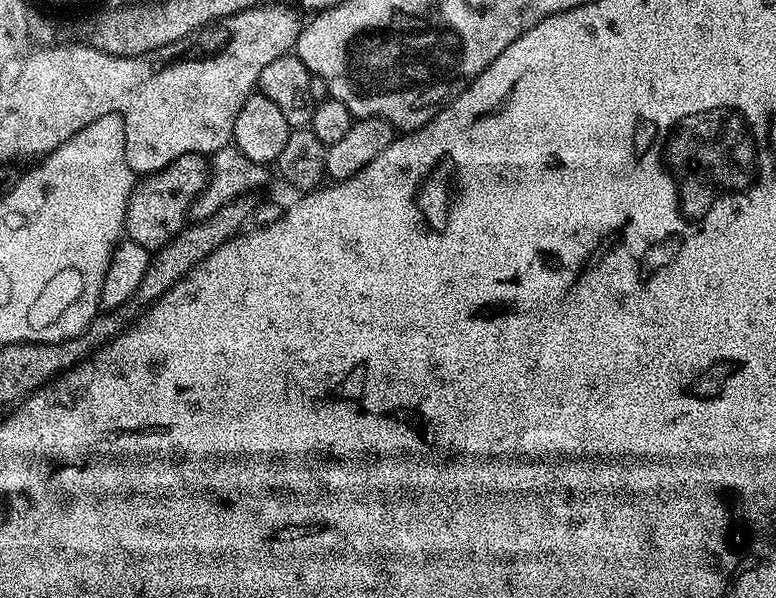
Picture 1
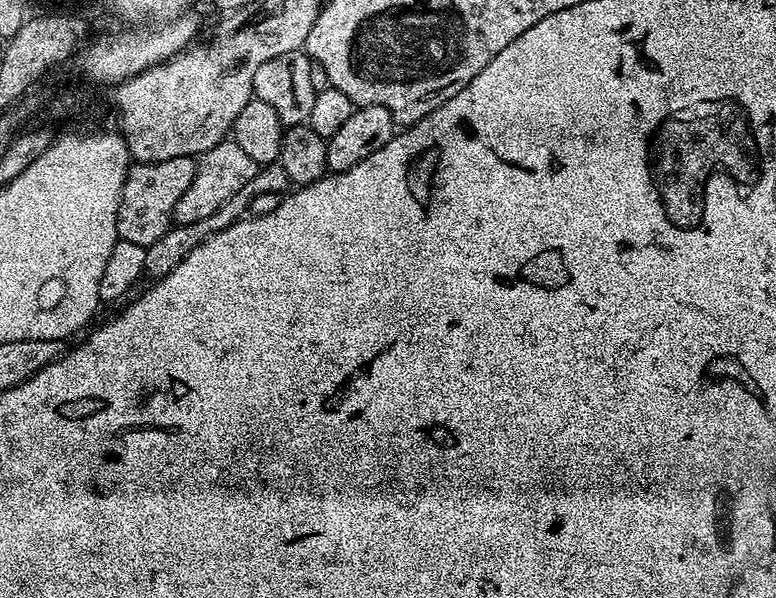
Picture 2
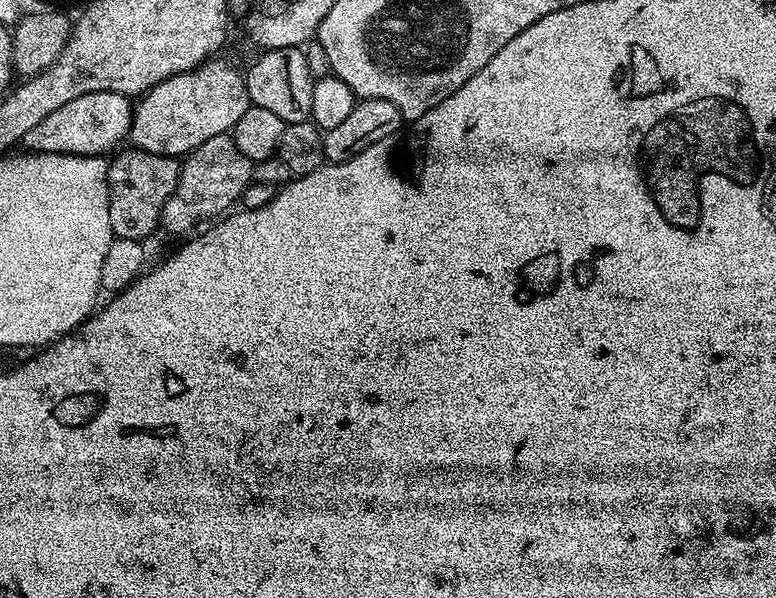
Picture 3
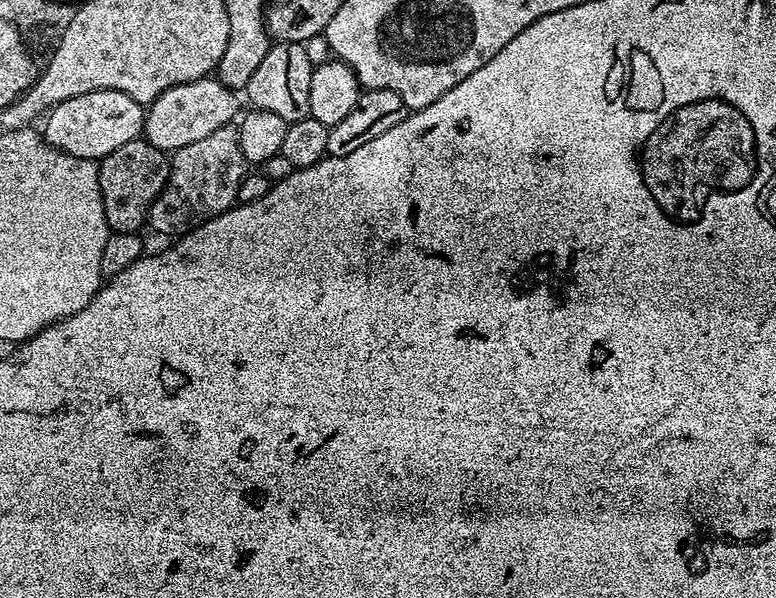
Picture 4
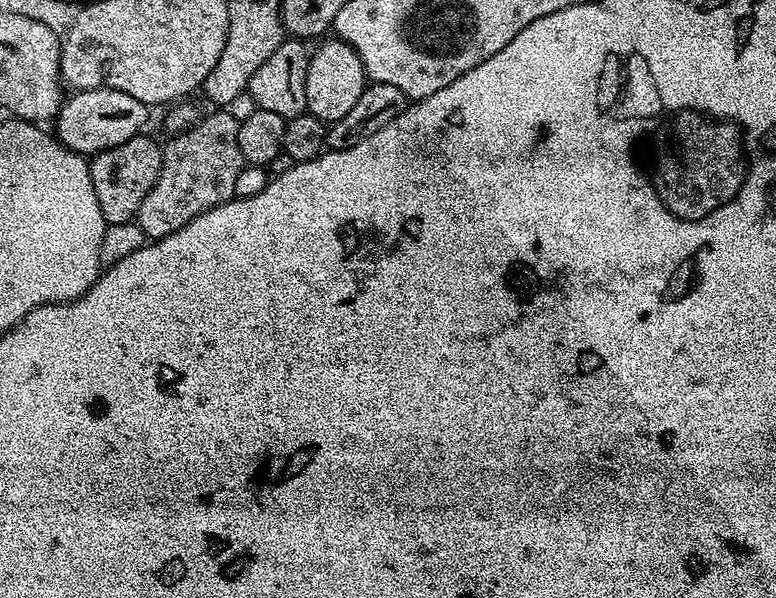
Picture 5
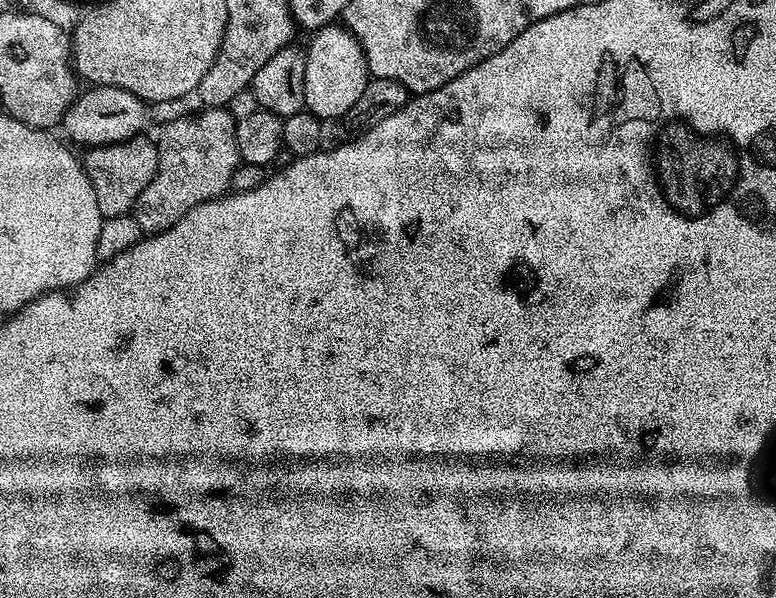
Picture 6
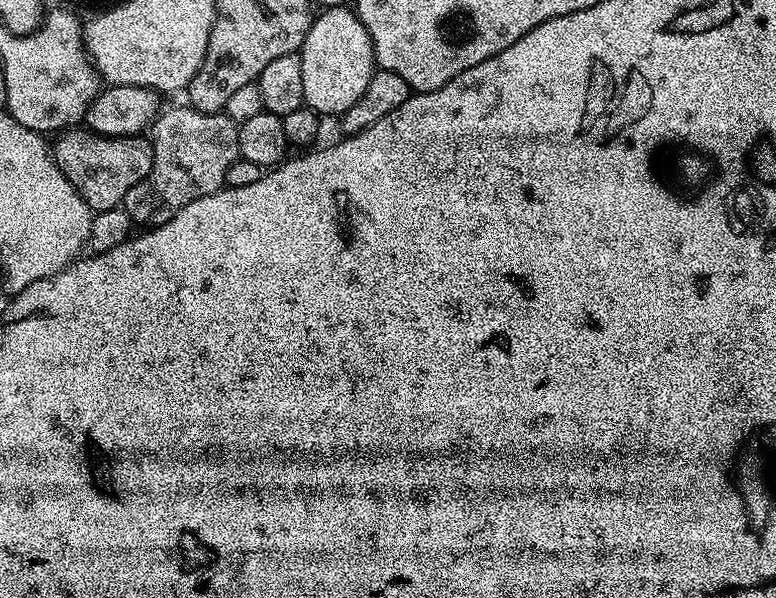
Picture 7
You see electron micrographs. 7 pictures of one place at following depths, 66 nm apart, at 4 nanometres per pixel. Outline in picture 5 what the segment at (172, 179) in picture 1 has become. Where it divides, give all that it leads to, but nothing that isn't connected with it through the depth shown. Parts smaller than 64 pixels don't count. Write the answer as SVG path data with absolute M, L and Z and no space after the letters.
M148 134L134 136L121 145L91 157L88 169L105 225L131 224L135 221L138 206L142 206L142 198L146 198L154 182L158 182L163 157L163 147L159 143L156 145Z

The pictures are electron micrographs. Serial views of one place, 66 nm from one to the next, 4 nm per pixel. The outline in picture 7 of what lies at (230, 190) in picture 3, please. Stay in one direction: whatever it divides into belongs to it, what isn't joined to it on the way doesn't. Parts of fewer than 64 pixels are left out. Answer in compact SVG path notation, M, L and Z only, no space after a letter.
M191 106L172 108L161 111L150 125L152 142L152 169L150 174L138 186L130 186L130 194L126 194L123 208L130 214L133 225L155 226L170 222L182 206L190 206L198 198L206 198L206 194L214 194L225 187L226 172L235 160L241 159L238 134L240 124L232 121L224 112L200 112Z

